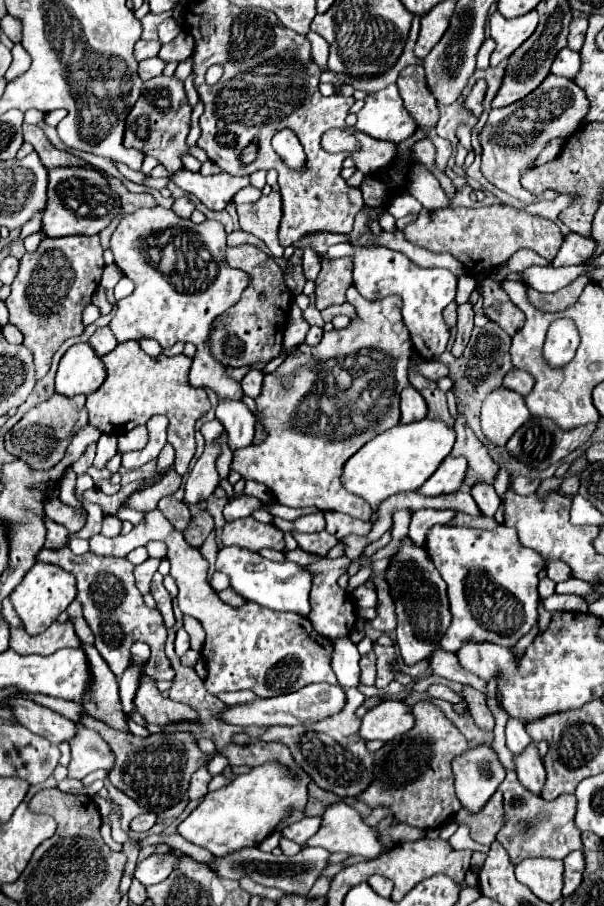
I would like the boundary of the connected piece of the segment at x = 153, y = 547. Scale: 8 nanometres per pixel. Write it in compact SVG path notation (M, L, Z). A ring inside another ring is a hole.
M150 541L146 548L150 557L161 559L167 555L167 547L164 542Z

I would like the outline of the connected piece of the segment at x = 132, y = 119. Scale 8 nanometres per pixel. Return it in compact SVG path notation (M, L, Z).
M157 76L143 84L141 96L135 102L135 106L129 110L125 118L125 134L123 134L123 146L125 148L137 148L147 156L155 156L161 160L161 164L167 168L167 172L173 176L177 170L183 170L181 156L191 154L197 160L205 162L207 154L203 154L197 146L187 146L187 134L191 128L191 106L187 102L183 82L175 76Z

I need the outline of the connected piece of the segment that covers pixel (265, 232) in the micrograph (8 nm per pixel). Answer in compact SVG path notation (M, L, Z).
M273 190L269 196L261 196L259 202L253 204L239 204L237 216L243 232L249 232L259 240L263 240L275 258L283 256L283 246L277 240L281 216L283 216L279 192Z

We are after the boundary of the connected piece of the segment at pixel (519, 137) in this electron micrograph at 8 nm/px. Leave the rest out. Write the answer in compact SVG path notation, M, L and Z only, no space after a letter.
M549 74L525 98L513 102L511 106L491 110L487 124L479 134L483 146L483 160L481 160L483 176L493 186L519 198L525 204L539 202L539 200L555 200L559 194L555 194L553 190L543 192L541 198L533 198L533 194L527 192L519 180L525 170L533 168L533 160L551 142L551 138L571 136L579 128L583 114L587 114L587 98L583 90L577 90L573 80L569 78Z

